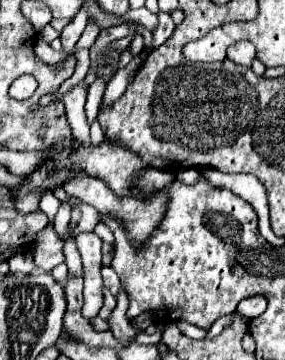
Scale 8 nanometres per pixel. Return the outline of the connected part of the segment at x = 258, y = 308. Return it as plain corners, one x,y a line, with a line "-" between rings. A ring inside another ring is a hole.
255,295
255,297
249,297
249,299
243,299
237,307
237,313
239,315
245,315
245,317
255,317
255,315
261,315
265,311
265,305
267,301
263,299
263,295

